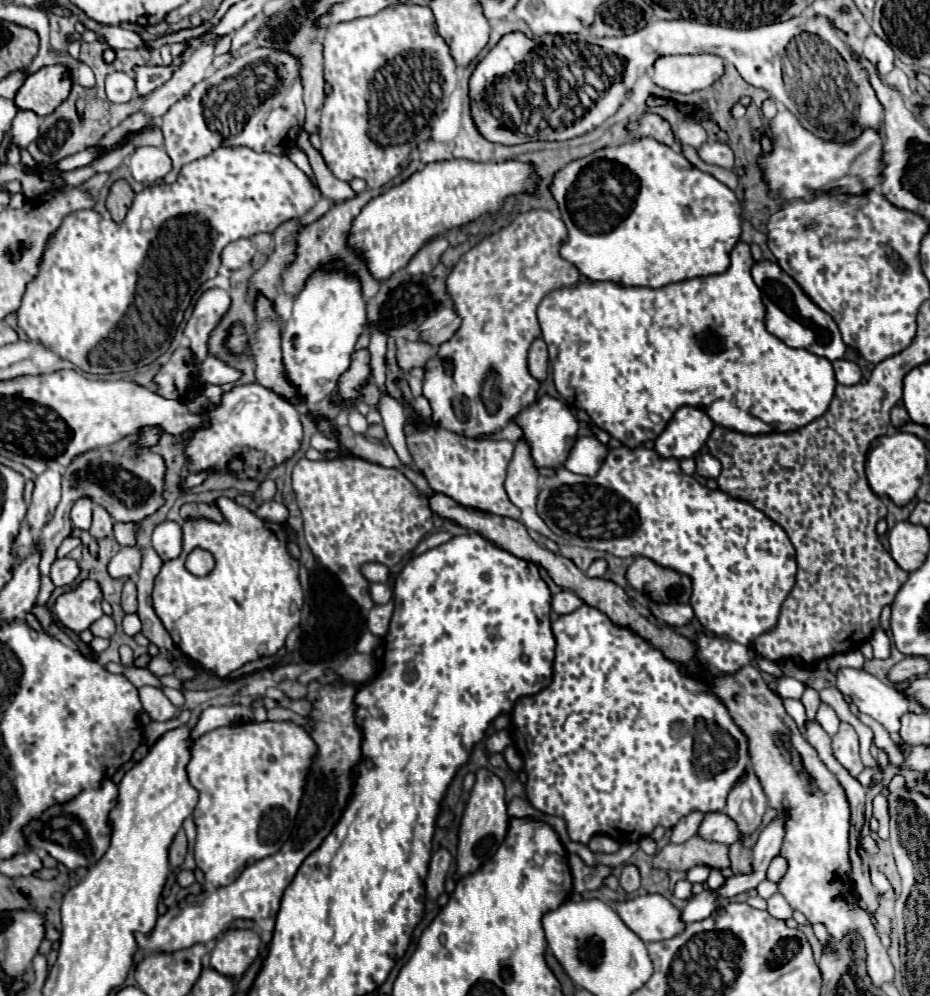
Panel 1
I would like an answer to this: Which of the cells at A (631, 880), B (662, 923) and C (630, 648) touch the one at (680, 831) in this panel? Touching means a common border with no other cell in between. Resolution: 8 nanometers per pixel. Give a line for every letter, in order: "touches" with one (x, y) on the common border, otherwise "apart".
A: apart
B: apart
C: touches (687, 814)

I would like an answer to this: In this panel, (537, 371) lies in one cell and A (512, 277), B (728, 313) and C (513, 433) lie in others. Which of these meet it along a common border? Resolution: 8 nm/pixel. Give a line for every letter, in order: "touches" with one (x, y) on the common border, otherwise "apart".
A: touches (526, 361)
B: touches (547, 355)
C: apart

